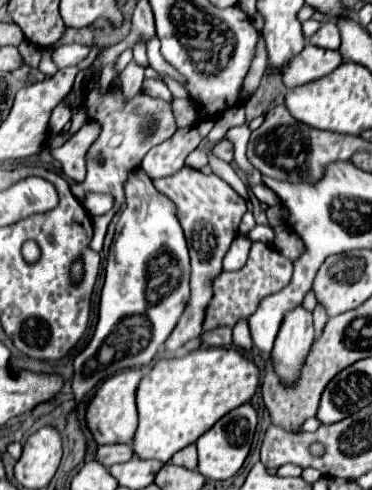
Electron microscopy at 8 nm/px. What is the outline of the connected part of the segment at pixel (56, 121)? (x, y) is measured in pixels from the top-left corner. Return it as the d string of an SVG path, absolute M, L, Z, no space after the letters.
M63 99L52 111L50 116L50 130L52 133L59 133L71 119L71 109Z

